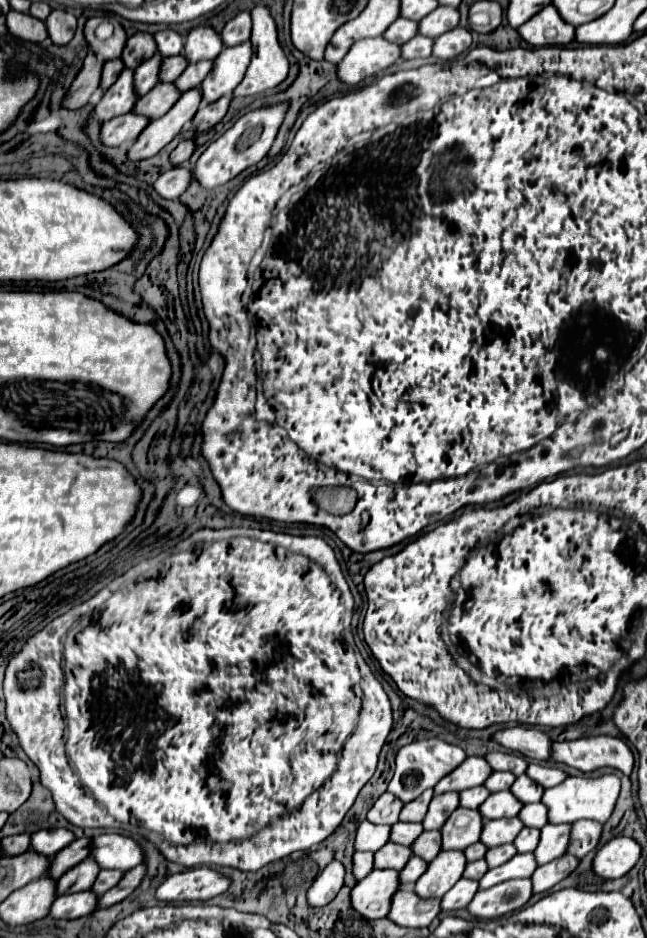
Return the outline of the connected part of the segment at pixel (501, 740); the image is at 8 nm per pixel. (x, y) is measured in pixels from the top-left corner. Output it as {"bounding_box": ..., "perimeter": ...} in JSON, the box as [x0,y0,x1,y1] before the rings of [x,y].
{"bounding_box":[491,726,551,762],"perimeter":[[[527,726],[503,728],[503,730],[497,730],[491,738],[497,744],[523,754],[529,760],[537,760],[537,762],[547,760],[551,752],[549,736],[537,728],[527,728]]]}

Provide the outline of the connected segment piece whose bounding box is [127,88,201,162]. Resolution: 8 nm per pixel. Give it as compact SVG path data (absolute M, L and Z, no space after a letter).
M193 88L171 106L171 110L145 126L145 130L139 134L137 142L127 150L127 158L131 162L139 162L145 158L155 156L165 144L169 144L185 124L191 122L193 114L197 112L197 106L201 102L201 92L199 88Z

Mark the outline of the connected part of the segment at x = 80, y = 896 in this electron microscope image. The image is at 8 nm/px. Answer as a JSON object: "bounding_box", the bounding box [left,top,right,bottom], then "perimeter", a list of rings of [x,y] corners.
{"bounding_box":[49,892,97,920],"perimeter":[[[77,892],[77,894],[57,896],[49,910],[49,918],[55,918],[55,920],[81,918],[85,914],[91,914],[95,910],[95,906],[97,906],[97,896],[93,892]]]}

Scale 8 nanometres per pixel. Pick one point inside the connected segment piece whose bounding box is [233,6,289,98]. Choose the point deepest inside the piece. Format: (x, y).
(269, 66)

